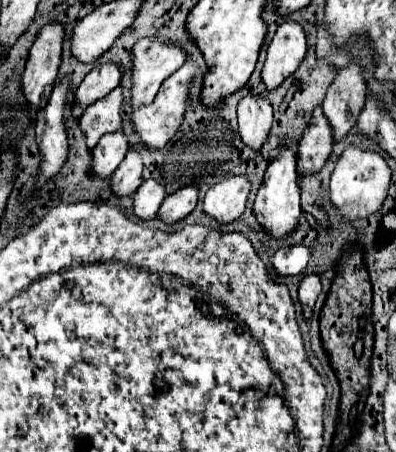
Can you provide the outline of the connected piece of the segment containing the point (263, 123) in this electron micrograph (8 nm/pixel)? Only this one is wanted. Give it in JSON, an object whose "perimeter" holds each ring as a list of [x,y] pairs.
{"perimeter":[[[257,93],[245,95],[239,101],[237,117],[239,117],[239,133],[241,133],[243,143],[259,151],[273,123],[273,107],[269,99]]]}

